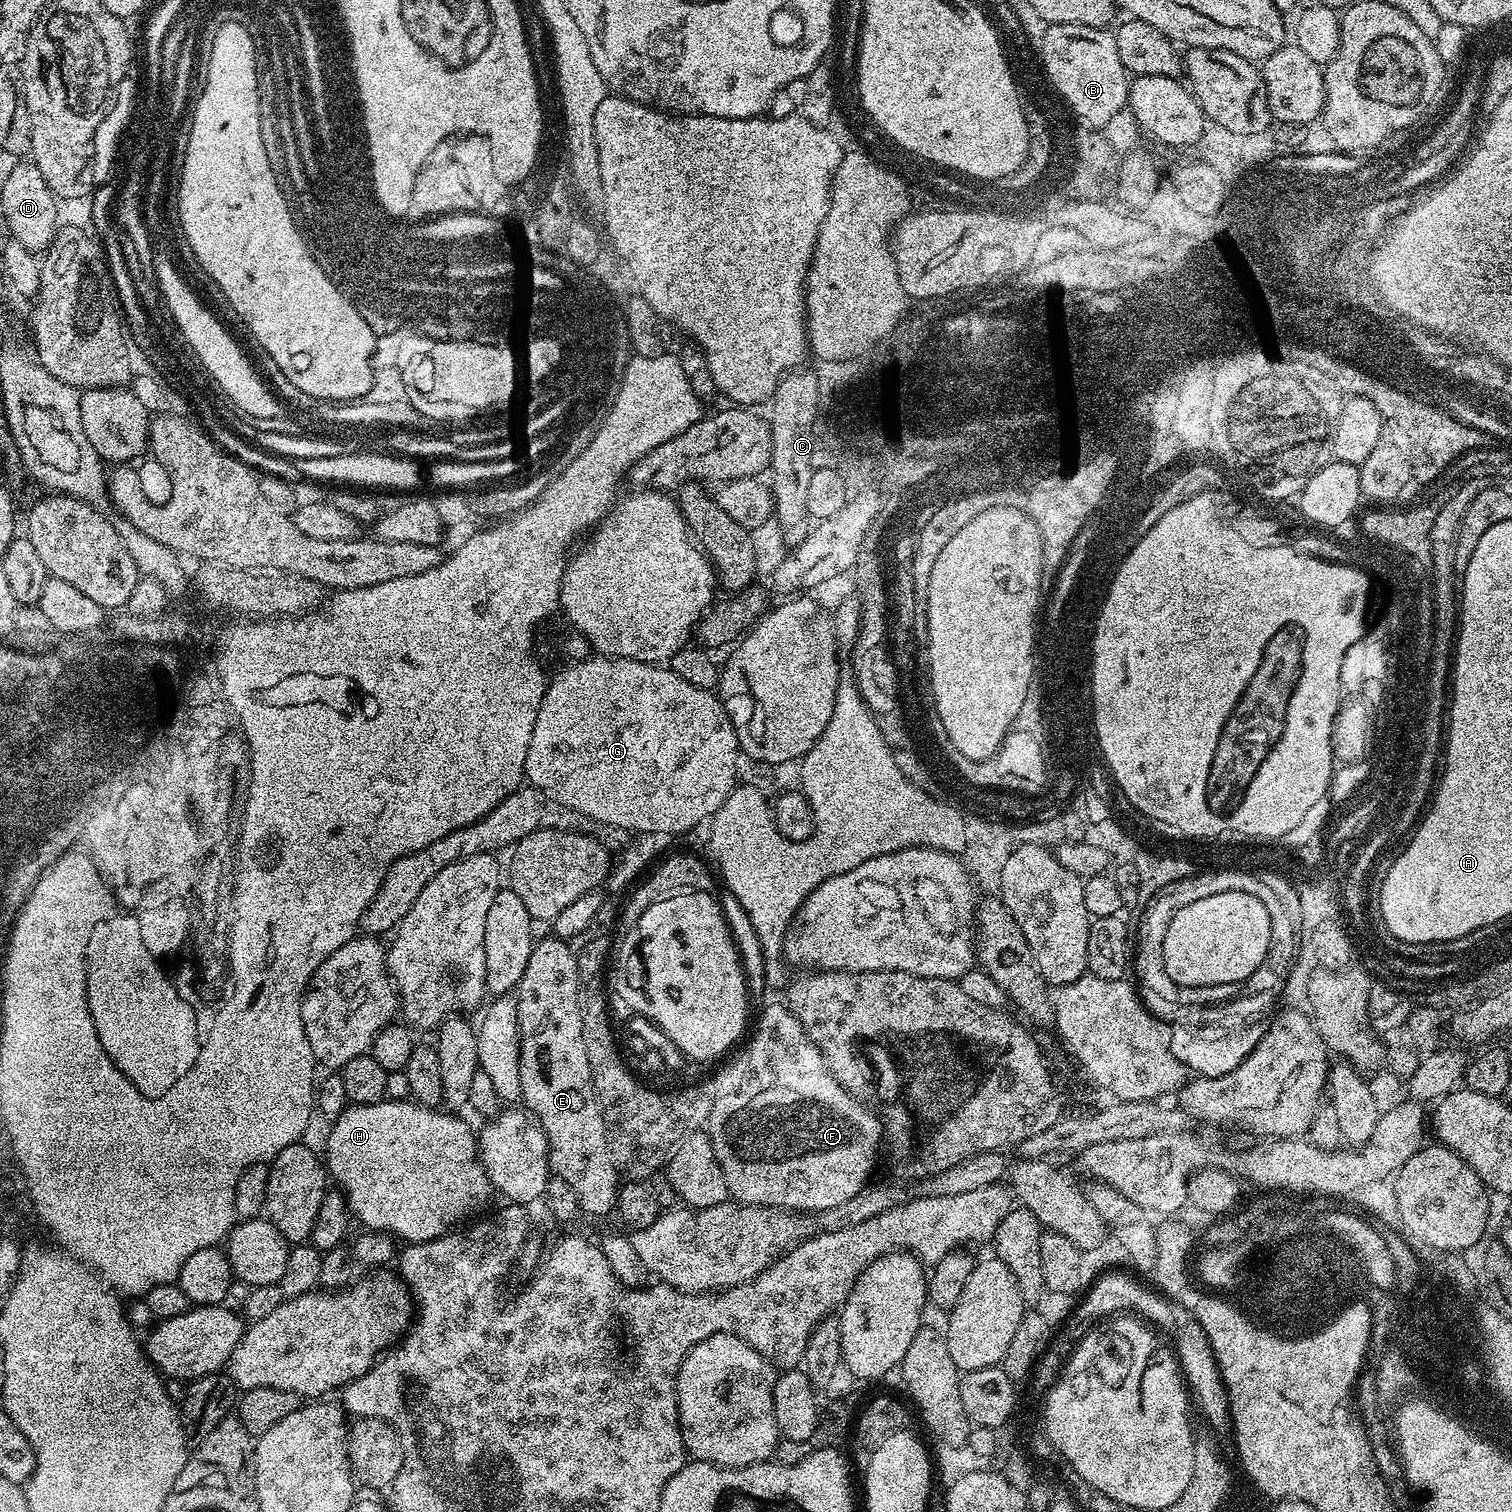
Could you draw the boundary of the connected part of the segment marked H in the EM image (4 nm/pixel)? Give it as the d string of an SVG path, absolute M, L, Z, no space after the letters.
M385 1098L372 1105L352 1104L345 1107L341 1116L331 1121L328 1132L328 1156L326 1152L326 1167L330 1173L331 1179L338 1183L339 1191L343 1192L344 1197L348 1200L348 1210L353 1217L356 1216L364 1223L365 1229L374 1232L389 1232L391 1236L399 1238L408 1244L420 1244L423 1240L437 1240L440 1236L446 1236L457 1226L479 1217L480 1212L488 1204L488 1199L494 1196L494 1189L488 1175L484 1169L484 1163L480 1161L478 1155L478 1136L464 1120L459 1120L459 1115L453 1114L448 1110L437 1110L434 1108L424 1108L420 1104L413 1102L411 1099L391 1100Z

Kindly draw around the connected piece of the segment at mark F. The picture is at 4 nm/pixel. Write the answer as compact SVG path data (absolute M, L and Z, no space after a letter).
M768 1004L760 1021L756 1024L756 1033L747 1037L748 1045L745 1046L740 1060L732 1063L724 1070L726 1080L724 1087L724 1161L722 1174L726 1178L729 1197L738 1204L764 1205L781 1209L789 1209L794 1213L816 1213L839 1206L858 1194L860 1188L873 1179L872 1171L876 1168L876 1155L880 1152L880 1136L882 1140L882 1120L877 1117L864 1104L859 1104L857 1097L844 1087L833 1073L829 1072L828 1065L824 1063L824 1056L809 1040L804 1027L798 1022L792 1009L780 1004Z

